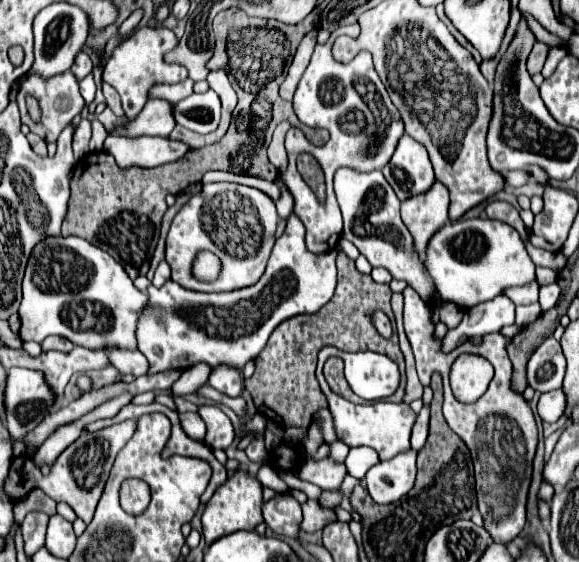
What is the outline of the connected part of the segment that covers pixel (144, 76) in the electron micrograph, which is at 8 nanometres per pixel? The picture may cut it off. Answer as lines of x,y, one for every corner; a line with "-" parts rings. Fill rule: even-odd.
139,28
123,40
103,68
103,82
111,84
123,102
127,120
135,120
149,100
149,90
157,84
177,84
187,78
187,68
181,64
167,64
165,54
179,44
177,36
167,28

